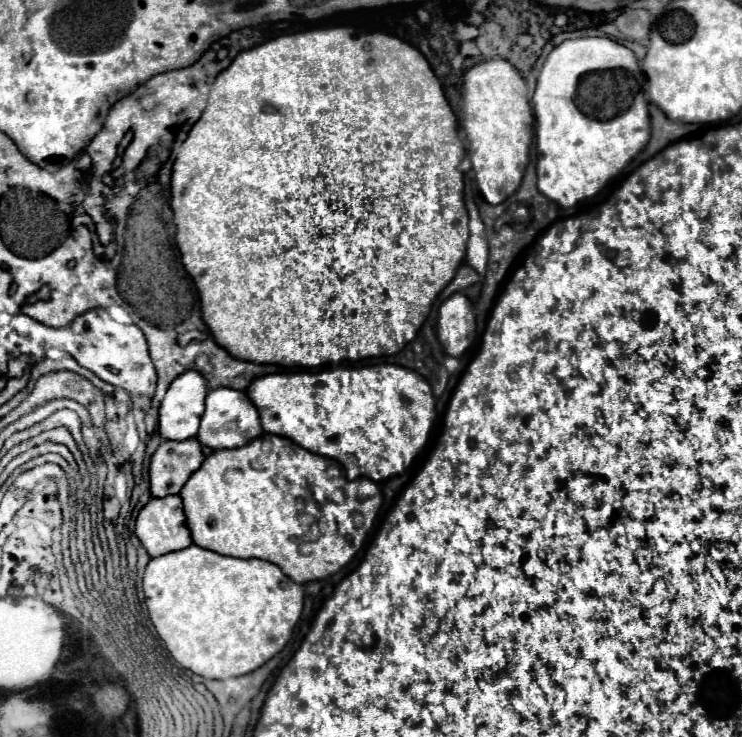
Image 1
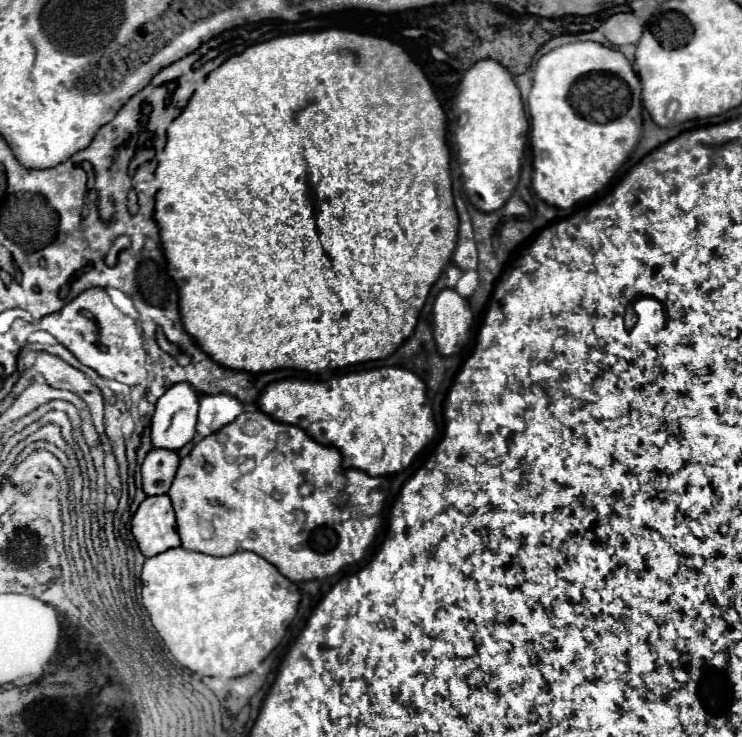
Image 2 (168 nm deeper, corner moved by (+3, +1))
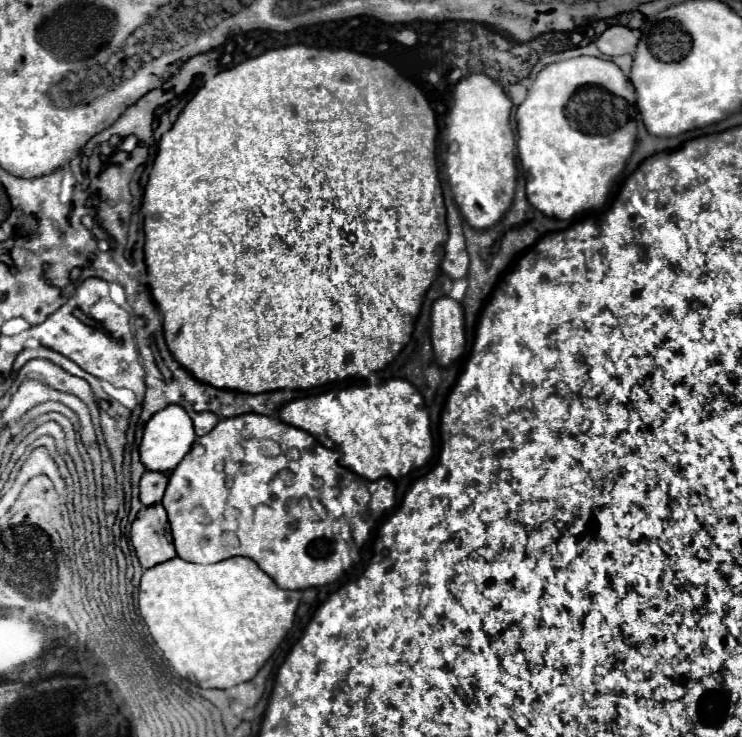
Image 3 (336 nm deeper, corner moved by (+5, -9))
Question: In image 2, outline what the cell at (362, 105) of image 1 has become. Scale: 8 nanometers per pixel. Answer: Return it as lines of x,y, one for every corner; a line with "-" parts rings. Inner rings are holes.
330,28
317,32
302,32
282,35
273,40
267,40
250,45
243,54
229,58
223,62
217,70
213,70
205,82
195,90
191,96
189,104
185,110
171,122
169,134
167,134
167,144
163,148
159,166
155,170
155,178
161,180
161,186
155,194
155,222
159,226
161,234
161,248
167,260
167,274
173,278
177,290
179,290
179,314
183,328
189,336
193,336
199,344
199,348
219,366
231,368
231,370
241,370
241,372
271,372
283,368
304,371
310,374
319,374
327,368
345,368
351,364
369,362
369,360
379,360
387,358
393,354
393,346
401,346
405,338
413,334
413,328
417,324
419,312
425,304
425,298
429,294
429,288
435,284
443,268
449,264
453,256
453,246
457,242
457,212
453,206
453,194
451,194
451,176
449,176
449,148
445,144
445,112
439,104
439,100
433,94
433,88
429,86
429,80
425,74
421,74
421,68
401,50
401,46
393,42
381,42
381,38
365,38
365,34
347,32
347,30

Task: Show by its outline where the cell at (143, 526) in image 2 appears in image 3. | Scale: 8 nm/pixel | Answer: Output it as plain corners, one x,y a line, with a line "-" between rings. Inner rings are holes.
161,504
143,508
131,526
131,544
143,568
175,558
175,546
167,512

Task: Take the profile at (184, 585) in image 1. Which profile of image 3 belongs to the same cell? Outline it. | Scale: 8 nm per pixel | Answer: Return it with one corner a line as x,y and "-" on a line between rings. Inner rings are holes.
171,558
143,572
139,614
175,672
201,688
233,688
251,680
291,630
301,592
279,588
253,560
227,558
217,564
193,564

